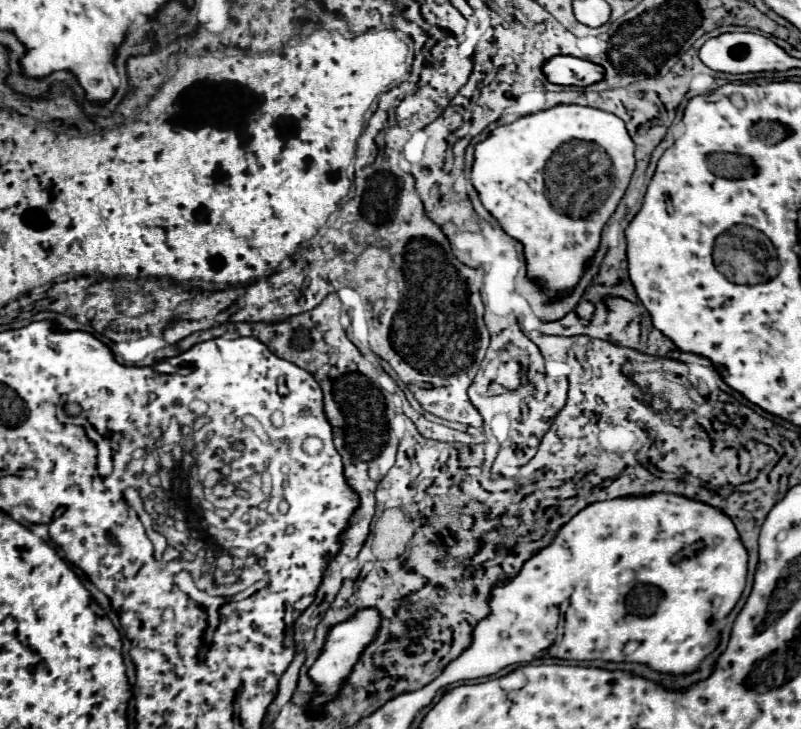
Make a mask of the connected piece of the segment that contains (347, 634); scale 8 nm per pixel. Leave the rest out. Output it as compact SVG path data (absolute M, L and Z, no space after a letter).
M373 608L359 610L359 612L357 612L353 618L349 618L347 622L341 622L341 624L337 624L337 626L331 628L321 656L317 658L317 662L315 662L313 668L309 670L311 680L317 684L317 696L315 696L313 702L311 702L313 710L319 710L321 704L325 704L327 700L331 700L331 698L337 696L341 684L347 680L347 676L351 674L353 666L357 664L357 660L359 660L363 648L375 638L377 628L379 628L379 614L377 614L377 610L373 610Z

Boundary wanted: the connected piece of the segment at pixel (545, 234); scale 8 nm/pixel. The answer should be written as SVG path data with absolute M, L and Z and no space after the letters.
M559 104L555 108L549 108L549 110L543 110L543 112L535 112L535 114L529 114L529 116L523 116L523 118L511 122L511 124L499 126L497 130L491 132L491 136L487 140L483 140L483 142L477 144L477 148L475 148L475 162L473 162L473 170L471 170L471 182L473 182L475 190L479 192L483 206L499 220L501 228L511 238L515 238L515 240L519 240L523 244L523 248L525 248L525 260L527 260L527 272L529 272L531 278L539 280L541 288L547 294L555 294L555 296L561 298L567 292L571 292L577 286L577 282L581 280L583 270L585 270L585 262L599 248L599 238L601 238L601 230L603 230L605 222L615 212L621 196L625 194L625 190L629 186L631 174L635 170L635 154L633 152L635 152L635 144L629 138L629 132L627 132L625 122L621 118L617 118L611 112L603 112L603 110L589 108L589 106L577 106L577 104Z

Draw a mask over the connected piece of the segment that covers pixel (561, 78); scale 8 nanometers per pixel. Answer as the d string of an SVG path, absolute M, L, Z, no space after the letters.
M553 56L545 62L543 72L549 82L563 86L589 86L603 80L603 66L593 64L589 60L581 60L575 56Z

